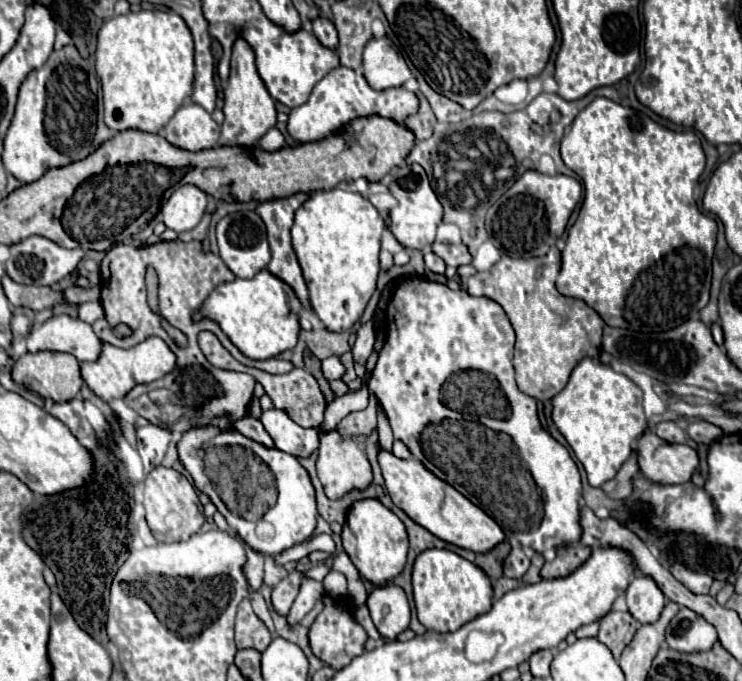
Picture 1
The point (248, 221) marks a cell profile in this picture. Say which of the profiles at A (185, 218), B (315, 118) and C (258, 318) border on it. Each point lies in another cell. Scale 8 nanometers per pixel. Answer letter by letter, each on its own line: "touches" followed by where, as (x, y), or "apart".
A: apart
B: apart
C: touches (252, 276)

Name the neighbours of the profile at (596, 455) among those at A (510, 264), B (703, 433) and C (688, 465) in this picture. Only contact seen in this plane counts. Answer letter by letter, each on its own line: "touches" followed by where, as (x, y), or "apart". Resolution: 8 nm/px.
A: touches (571, 373)
B: apart
C: touches (636, 440)

